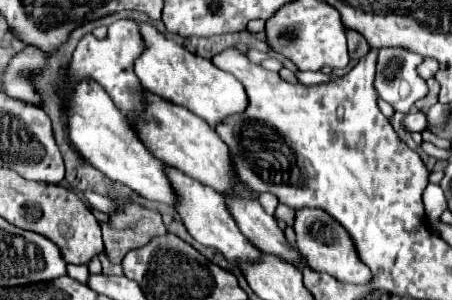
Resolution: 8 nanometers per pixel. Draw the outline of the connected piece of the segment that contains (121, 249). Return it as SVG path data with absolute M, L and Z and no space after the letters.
M124 203L122 211L110 217L108 223L102 223L104 249L112 263L122 263L128 251L140 249L154 237L166 233L168 231L162 223L160 213L130 203Z

